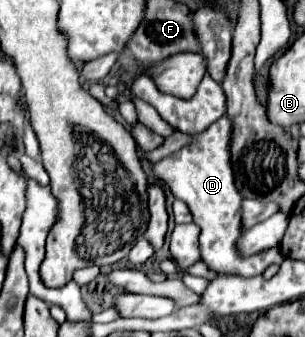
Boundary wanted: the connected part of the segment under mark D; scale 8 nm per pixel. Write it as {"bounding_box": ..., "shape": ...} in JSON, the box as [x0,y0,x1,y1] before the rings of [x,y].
{"bounding_box":[153,120,283,278],"shape":[[[217,120],[209,130],[195,134],[195,142],[175,152],[173,156],[153,164],[153,172],[171,188],[175,198],[187,202],[193,214],[193,222],[201,228],[199,250],[201,260],[215,274],[239,274],[245,278],[259,276],[275,260],[283,260],[279,248],[263,250],[251,256],[239,252],[239,238],[243,234],[241,224],[241,200],[235,186],[235,176],[231,170],[231,120]]]}

